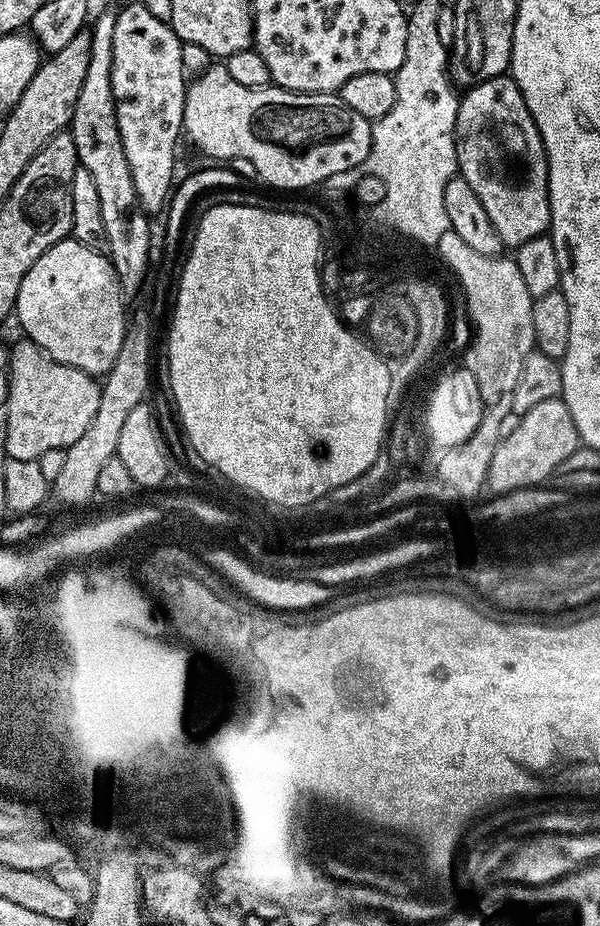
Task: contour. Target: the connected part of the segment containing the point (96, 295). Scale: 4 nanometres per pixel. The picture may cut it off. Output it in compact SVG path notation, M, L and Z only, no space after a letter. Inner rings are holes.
M71 238L59 240L22 278L22 286L18 286L16 311L14 320L20 323L25 337L37 344L52 360L62 362L66 366L74 366L86 374L97 378L107 376L114 366L114 358L118 358L118 350L122 350L122 338L126 327L124 320L124 303L126 297L120 290L120 283L111 260L103 252L89 250L82 242Z

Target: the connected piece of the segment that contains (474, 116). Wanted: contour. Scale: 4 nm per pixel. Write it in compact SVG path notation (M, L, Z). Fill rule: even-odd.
M511 75L495 76L473 84L459 97L456 118L456 152L459 175L470 182L478 202L486 210L498 238L516 249L530 238L549 231L548 159L538 126L512 80Z

